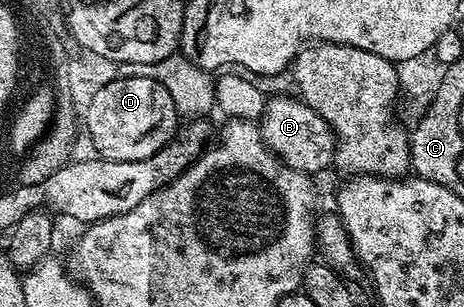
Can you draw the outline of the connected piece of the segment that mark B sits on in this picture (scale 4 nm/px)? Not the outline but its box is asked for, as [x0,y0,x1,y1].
[260,96,336,176]

